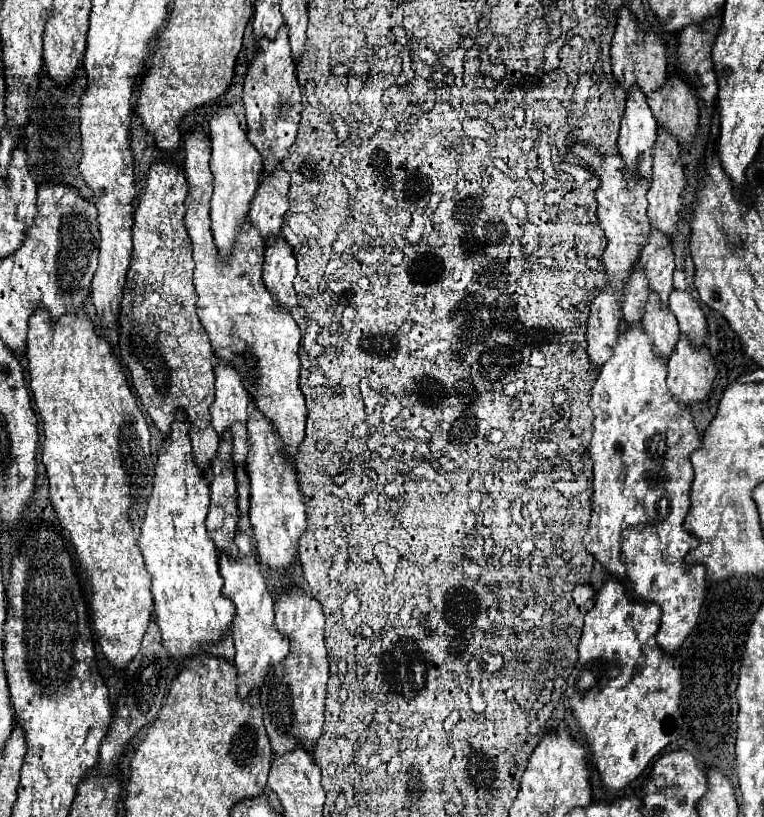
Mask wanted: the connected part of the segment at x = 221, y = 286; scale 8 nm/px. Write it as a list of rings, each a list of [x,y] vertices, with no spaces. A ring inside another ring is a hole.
[[[195,129],[185,137],[185,175],[187,175],[187,183],[189,183],[189,191],[185,197],[185,229],[191,237],[193,243],[193,261],[195,261],[195,275],[193,275],[193,283],[197,289],[197,315],[201,319],[203,329],[207,331],[209,339],[211,339],[211,347],[215,351],[215,355],[221,361],[231,363],[241,375],[243,375],[243,383],[245,389],[249,391],[251,399],[255,401],[257,409],[275,425],[275,429],[279,431],[289,459],[293,461],[299,449],[299,443],[305,437],[305,419],[307,419],[307,411],[305,411],[305,397],[299,389],[299,343],[301,343],[301,331],[297,327],[297,323],[293,321],[291,313],[287,309],[283,309],[273,295],[267,291],[263,279],[261,279],[261,265],[263,265],[263,253],[265,253],[265,239],[261,237],[259,229],[255,229],[255,225],[251,225],[251,221],[243,221],[243,229],[239,229],[239,245],[235,245],[235,253],[231,253],[231,261],[227,261],[227,265],[223,265],[223,261],[219,261],[219,253],[215,253],[215,241],[213,241],[213,233],[211,233],[211,219],[209,219],[209,201],[213,195],[213,181],[211,181],[211,169],[209,169],[209,161],[211,161],[211,141],[209,135],[203,129]]]

